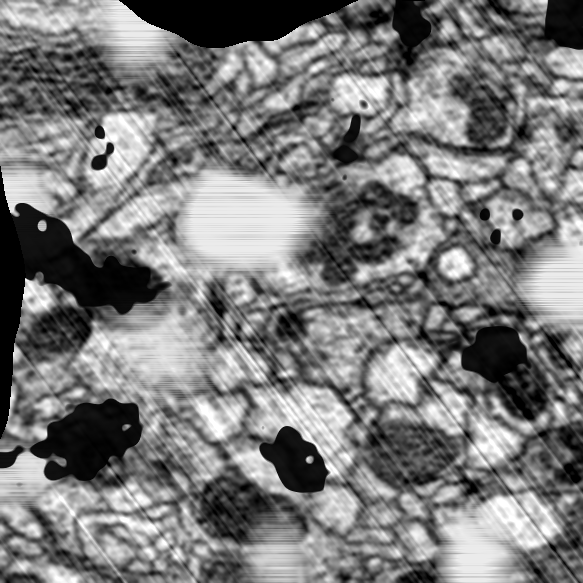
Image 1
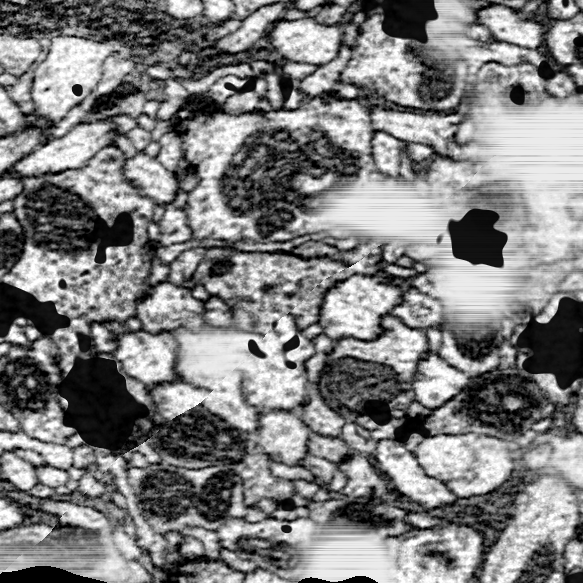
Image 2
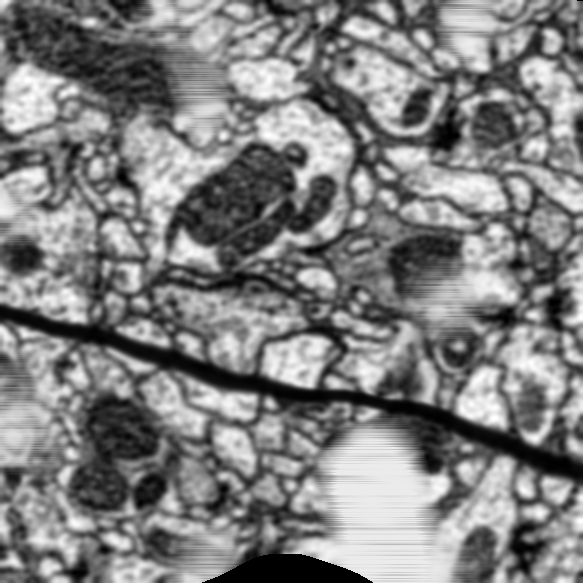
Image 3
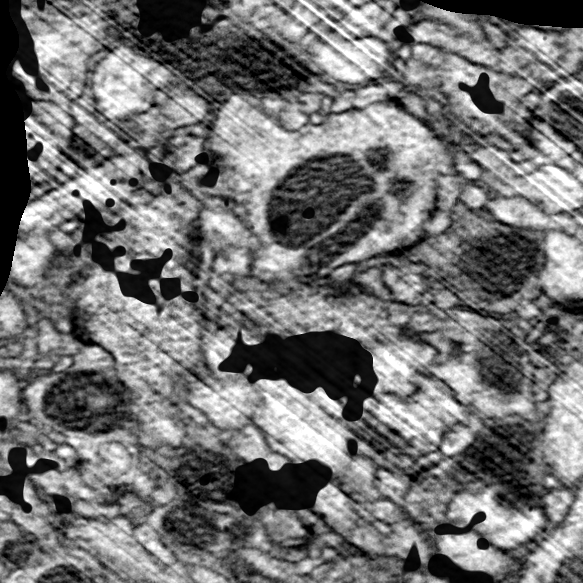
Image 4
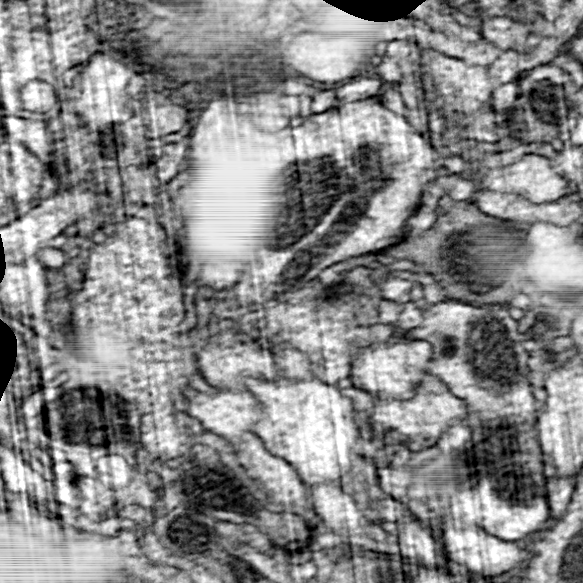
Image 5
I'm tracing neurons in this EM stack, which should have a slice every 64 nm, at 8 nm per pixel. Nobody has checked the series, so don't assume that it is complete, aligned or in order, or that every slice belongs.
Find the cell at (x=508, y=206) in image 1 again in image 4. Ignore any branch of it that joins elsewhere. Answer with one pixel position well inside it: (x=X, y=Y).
(x=516, y=212)

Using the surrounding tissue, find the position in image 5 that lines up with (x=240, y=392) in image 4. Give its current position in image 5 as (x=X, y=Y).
(x=235, y=397)

